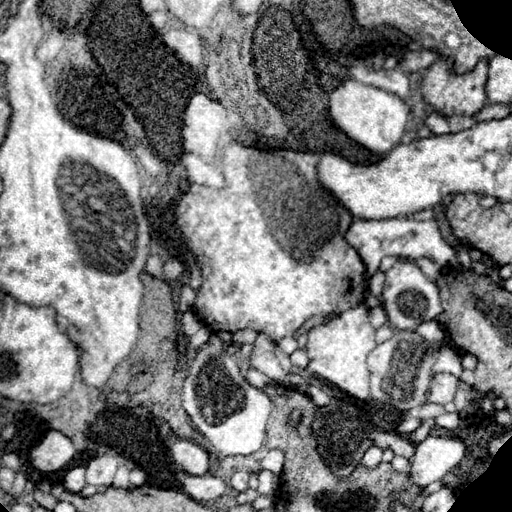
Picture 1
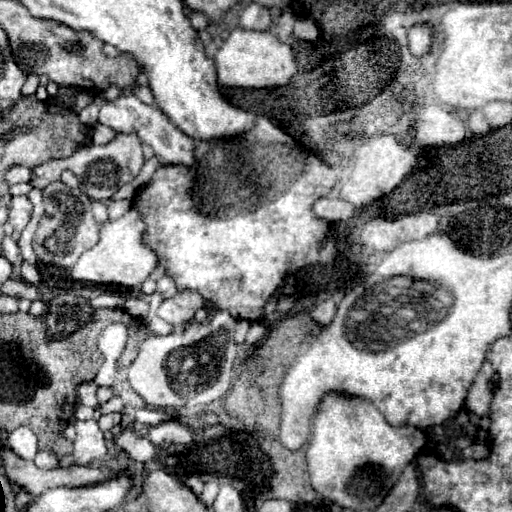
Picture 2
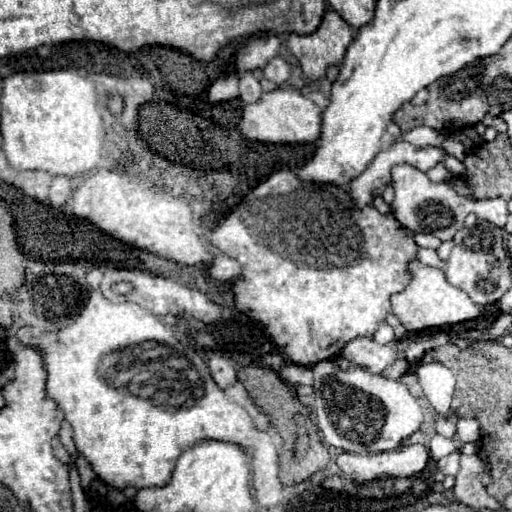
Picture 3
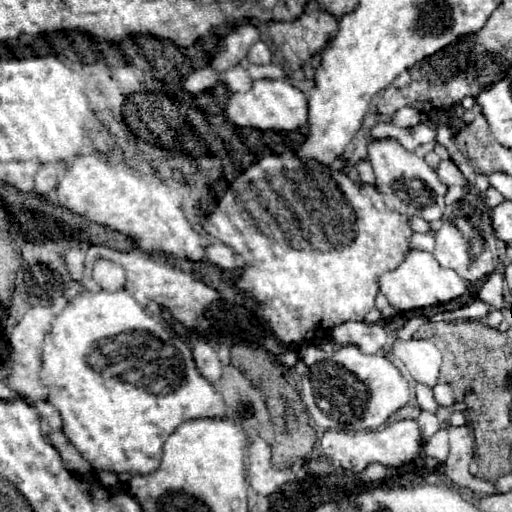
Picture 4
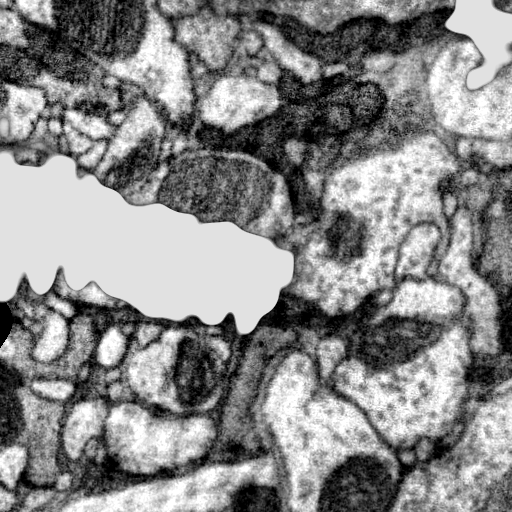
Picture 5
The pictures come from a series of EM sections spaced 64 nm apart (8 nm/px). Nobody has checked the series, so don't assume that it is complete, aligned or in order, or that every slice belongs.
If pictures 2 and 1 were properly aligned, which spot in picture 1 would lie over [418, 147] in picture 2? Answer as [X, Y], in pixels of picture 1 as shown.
[188, 78]

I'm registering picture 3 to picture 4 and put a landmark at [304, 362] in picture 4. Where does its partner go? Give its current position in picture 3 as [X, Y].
[318, 379]

